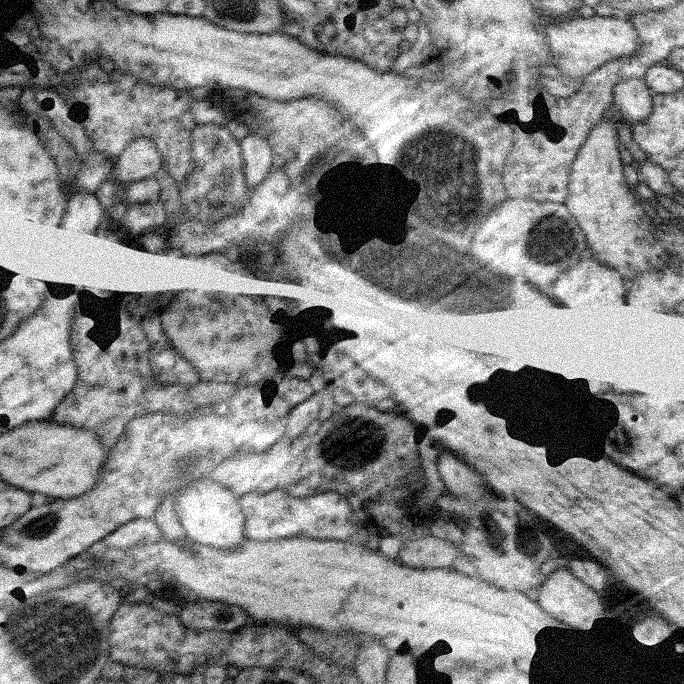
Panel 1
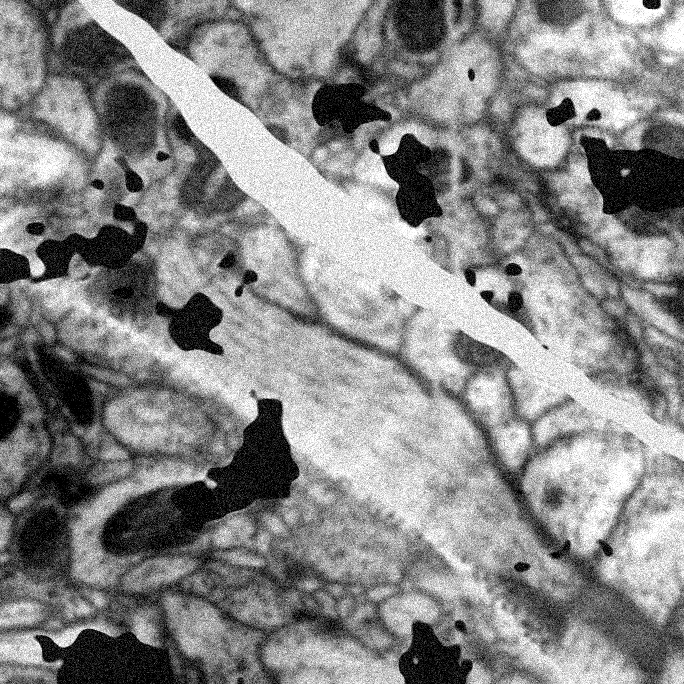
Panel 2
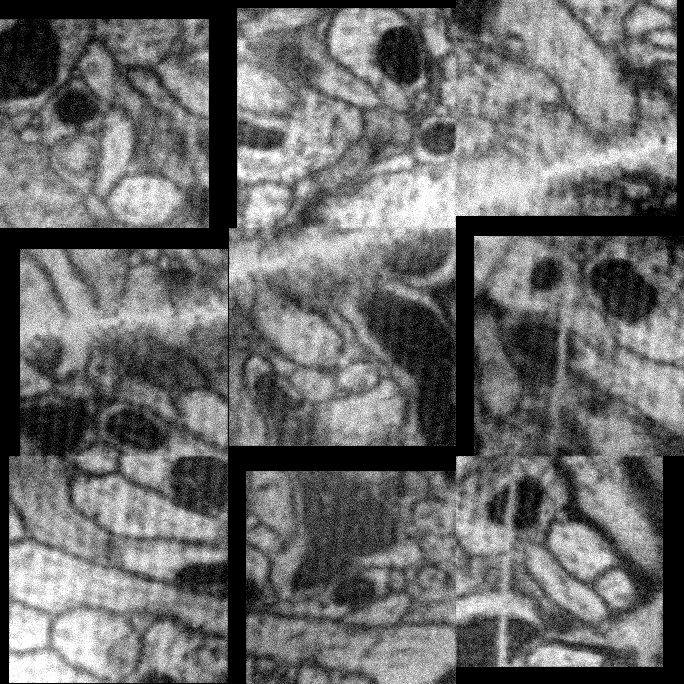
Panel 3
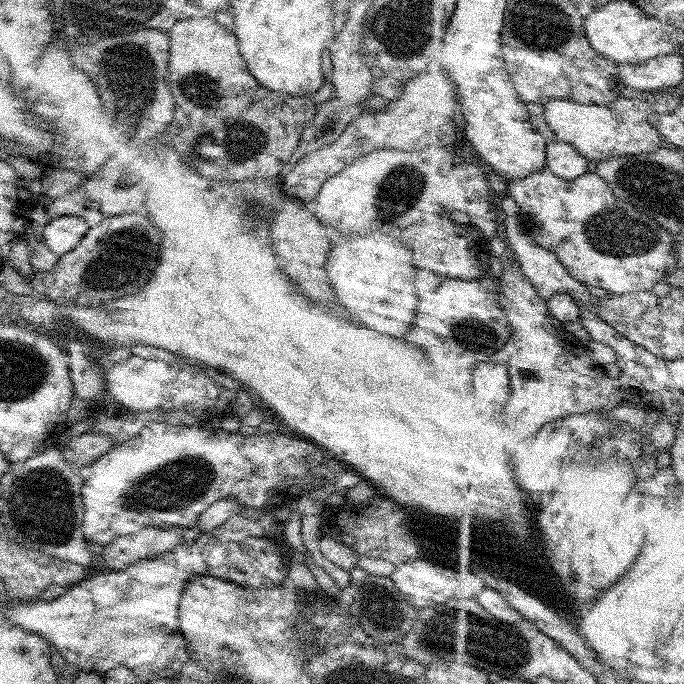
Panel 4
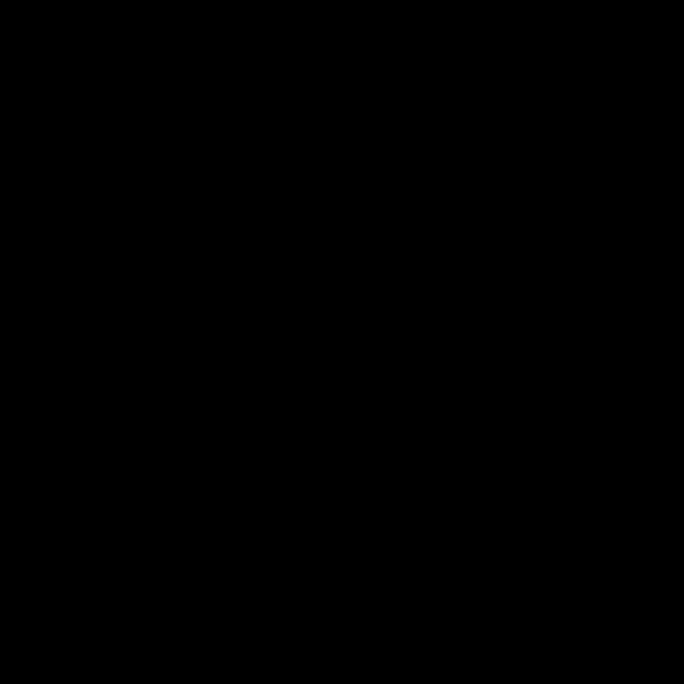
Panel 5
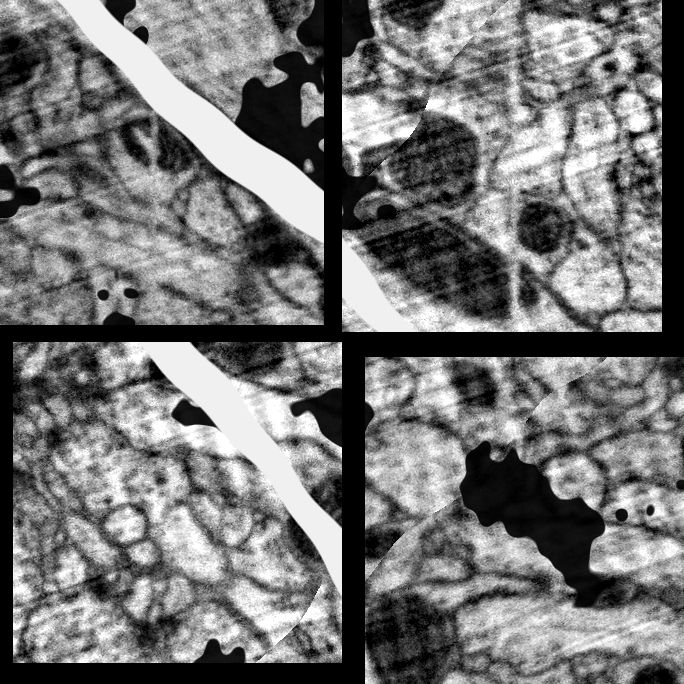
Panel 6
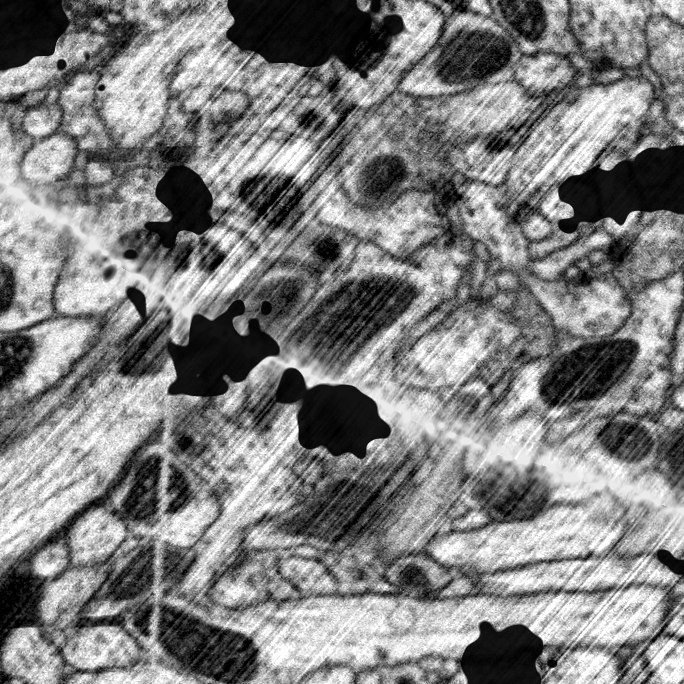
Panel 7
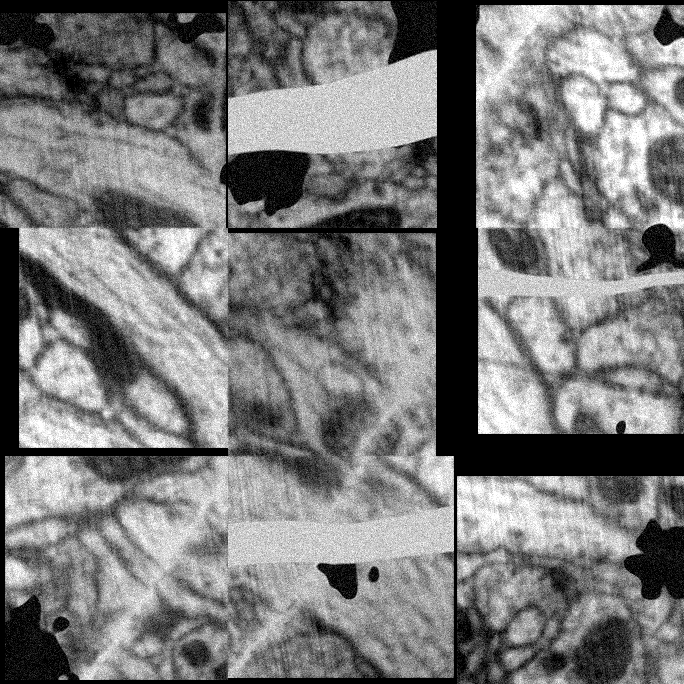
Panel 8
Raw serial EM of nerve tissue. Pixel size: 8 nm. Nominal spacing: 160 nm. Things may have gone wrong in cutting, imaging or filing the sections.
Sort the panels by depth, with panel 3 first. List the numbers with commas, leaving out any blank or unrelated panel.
3, 7, 6, 1, 8, 2, 4

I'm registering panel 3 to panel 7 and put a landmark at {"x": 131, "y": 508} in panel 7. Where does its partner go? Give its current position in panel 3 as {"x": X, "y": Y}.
{"x": 540, "y": 526}

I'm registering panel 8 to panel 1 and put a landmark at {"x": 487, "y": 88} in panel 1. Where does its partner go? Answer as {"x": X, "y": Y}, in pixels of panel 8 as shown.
{"x": 400, "y": 351}

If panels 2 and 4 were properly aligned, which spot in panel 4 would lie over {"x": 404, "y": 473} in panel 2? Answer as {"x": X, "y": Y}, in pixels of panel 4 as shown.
{"x": 435, "y": 469}

